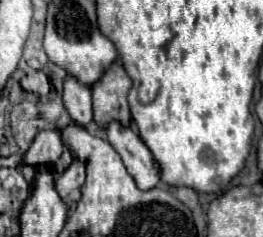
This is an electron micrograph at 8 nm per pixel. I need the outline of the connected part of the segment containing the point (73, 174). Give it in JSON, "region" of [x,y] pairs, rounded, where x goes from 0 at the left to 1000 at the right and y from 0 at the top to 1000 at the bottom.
{"region":[[[281,671],[266,705],[251,705],[236,730],[213,738],[213,797],[266,873],[304,840],[319,764],[327,764],[327,688],[312,671]]]}

